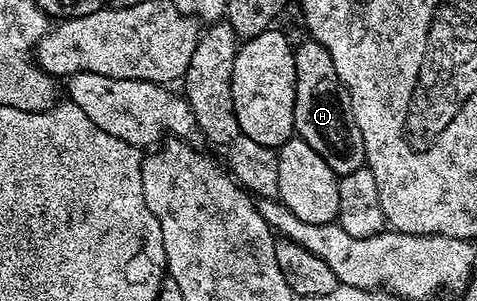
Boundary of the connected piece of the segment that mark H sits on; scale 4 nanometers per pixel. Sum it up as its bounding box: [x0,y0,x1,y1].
[294,38,366,177]

